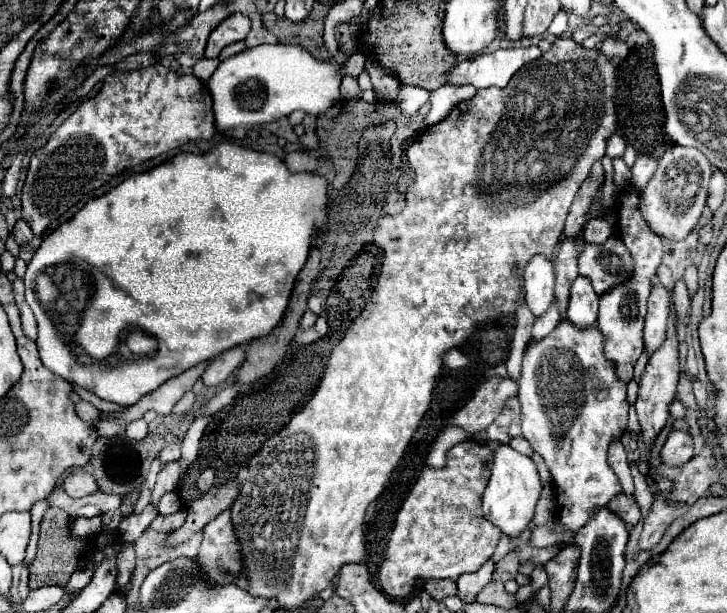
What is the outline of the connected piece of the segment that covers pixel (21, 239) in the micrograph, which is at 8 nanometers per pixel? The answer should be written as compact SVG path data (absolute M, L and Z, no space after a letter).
M20 219L20 221L16 223L16 227L14 227L14 237L16 237L18 245L24 245L24 243L28 243L28 241L34 237L30 225L28 225L24 219Z

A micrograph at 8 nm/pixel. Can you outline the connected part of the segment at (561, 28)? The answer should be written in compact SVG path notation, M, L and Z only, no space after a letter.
M560 9L560 11L556 13L556 17L554 17L548 33L550 33L550 35L556 35L556 37L564 35L564 33L566 33L566 23L568 23L568 15L566 15L564 9Z

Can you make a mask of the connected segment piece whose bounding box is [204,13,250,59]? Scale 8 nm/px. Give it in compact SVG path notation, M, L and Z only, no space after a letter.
M242 13L230 15L228 19L224 19L224 21L210 33L210 39L208 39L204 57L208 57L208 59L218 57L220 51L222 51L226 45L246 39L248 33L250 33L250 19L248 19L246 15L242 15Z

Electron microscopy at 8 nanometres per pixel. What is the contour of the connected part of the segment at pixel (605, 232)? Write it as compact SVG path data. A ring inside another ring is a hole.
M592 219L584 229L584 241L586 243L606 243L606 239L612 235L612 225L606 219Z

